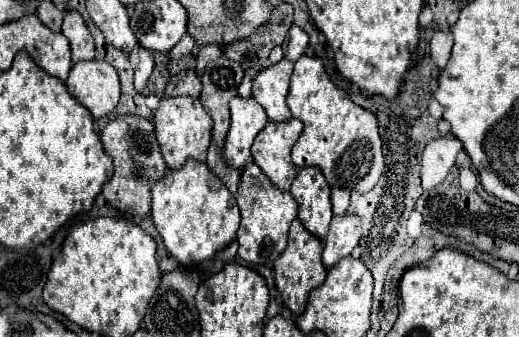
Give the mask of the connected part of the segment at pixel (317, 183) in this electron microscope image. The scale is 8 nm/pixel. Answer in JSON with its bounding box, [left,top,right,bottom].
[290,168,332,238]

